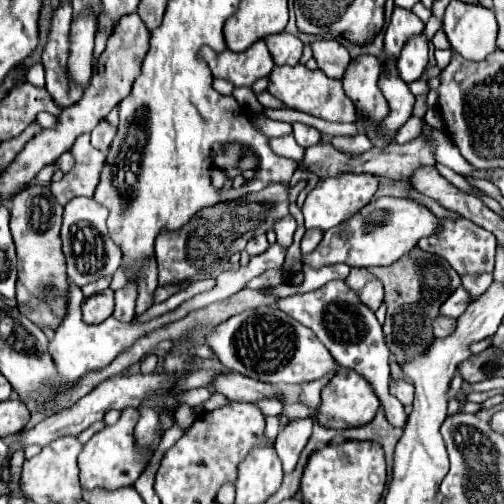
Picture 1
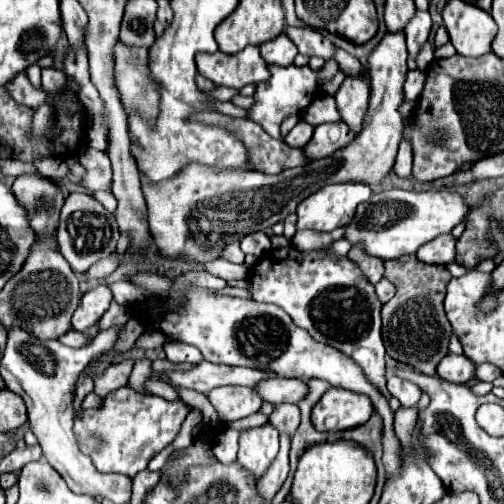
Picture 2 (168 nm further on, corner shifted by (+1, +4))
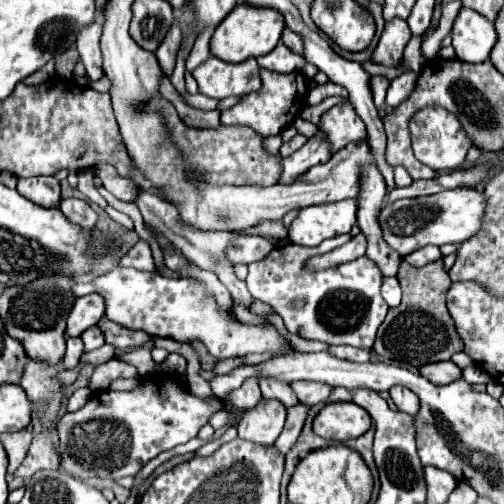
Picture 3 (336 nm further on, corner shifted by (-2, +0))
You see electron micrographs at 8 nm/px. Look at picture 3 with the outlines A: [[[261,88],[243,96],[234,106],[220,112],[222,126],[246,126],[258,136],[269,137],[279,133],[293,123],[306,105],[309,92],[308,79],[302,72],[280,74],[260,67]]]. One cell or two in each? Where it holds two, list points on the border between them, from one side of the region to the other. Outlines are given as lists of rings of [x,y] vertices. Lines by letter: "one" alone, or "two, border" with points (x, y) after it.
A: one

